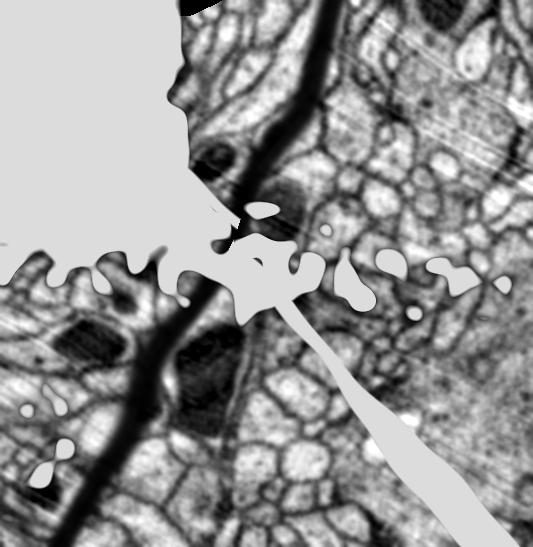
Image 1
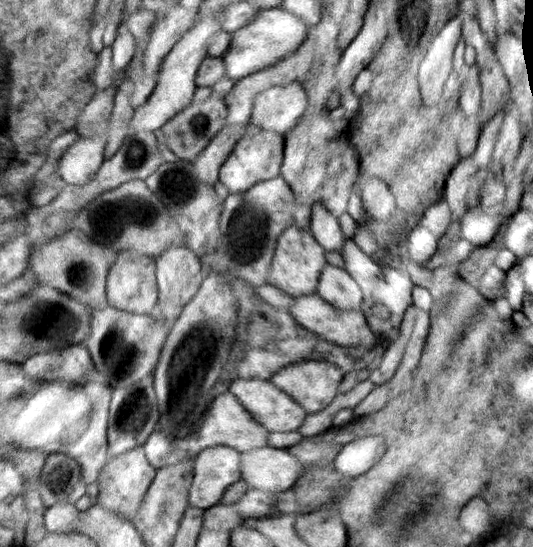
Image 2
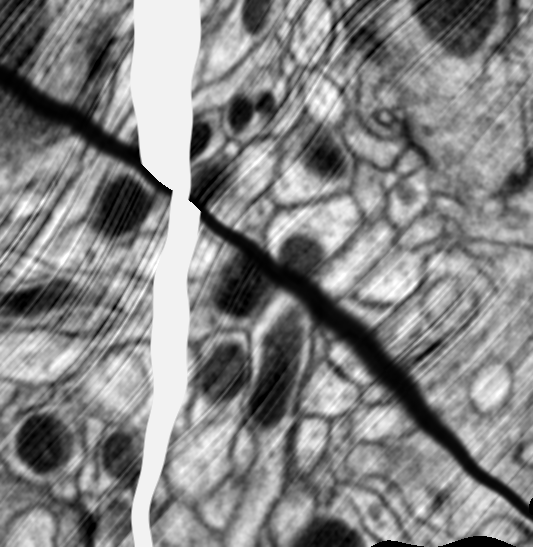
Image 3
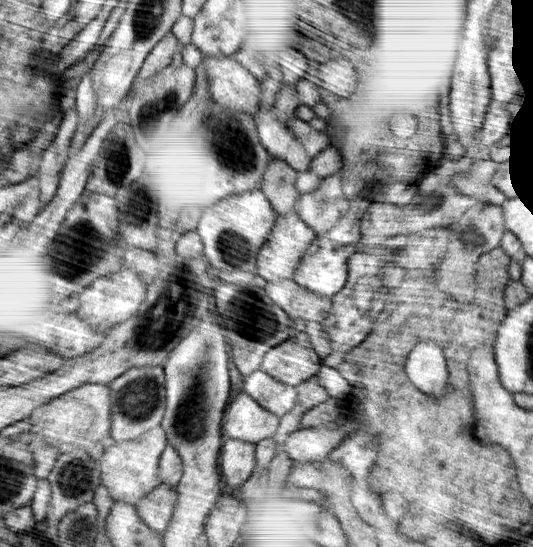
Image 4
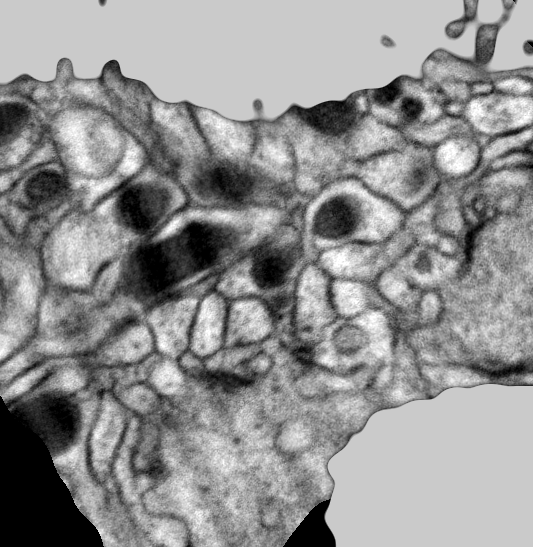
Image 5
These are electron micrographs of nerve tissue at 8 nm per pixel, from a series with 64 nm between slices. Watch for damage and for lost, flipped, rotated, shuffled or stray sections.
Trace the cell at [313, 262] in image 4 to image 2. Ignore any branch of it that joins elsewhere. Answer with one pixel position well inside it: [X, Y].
[343, 291]

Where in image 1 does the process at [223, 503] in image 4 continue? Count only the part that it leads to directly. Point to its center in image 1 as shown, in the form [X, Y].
[254, 545]

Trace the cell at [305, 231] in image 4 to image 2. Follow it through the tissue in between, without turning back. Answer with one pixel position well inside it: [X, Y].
[301, 255]

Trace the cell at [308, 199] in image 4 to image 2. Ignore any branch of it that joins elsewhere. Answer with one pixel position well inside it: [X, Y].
[336, 195]

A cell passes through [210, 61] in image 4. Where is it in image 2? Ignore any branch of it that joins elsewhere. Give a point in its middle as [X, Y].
[281, 108]

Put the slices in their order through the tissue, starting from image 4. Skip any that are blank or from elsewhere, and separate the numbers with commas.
4, 3, 5, 1, 2

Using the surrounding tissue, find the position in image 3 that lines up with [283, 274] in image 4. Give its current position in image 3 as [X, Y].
[343, 286]

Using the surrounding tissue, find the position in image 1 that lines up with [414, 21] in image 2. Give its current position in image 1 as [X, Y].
[444, 11]

